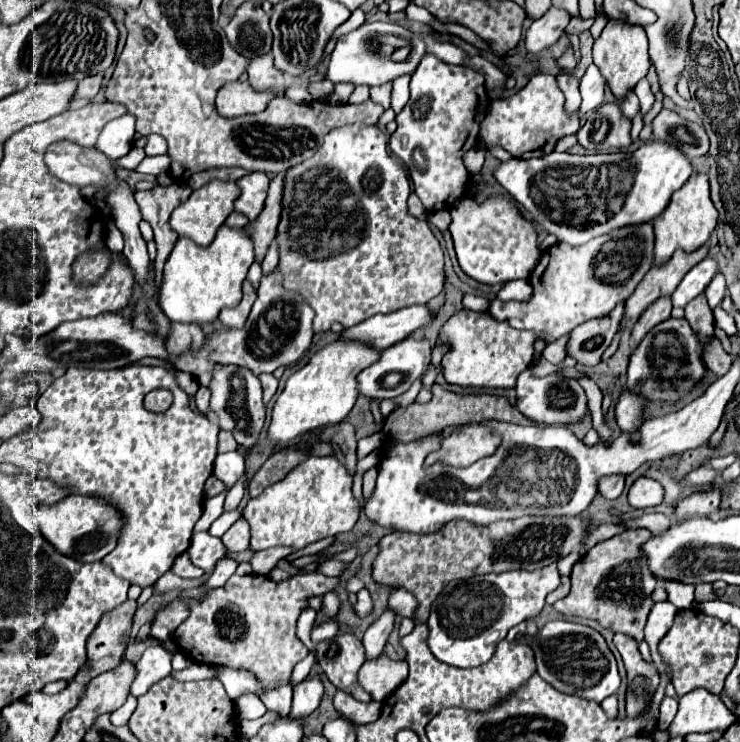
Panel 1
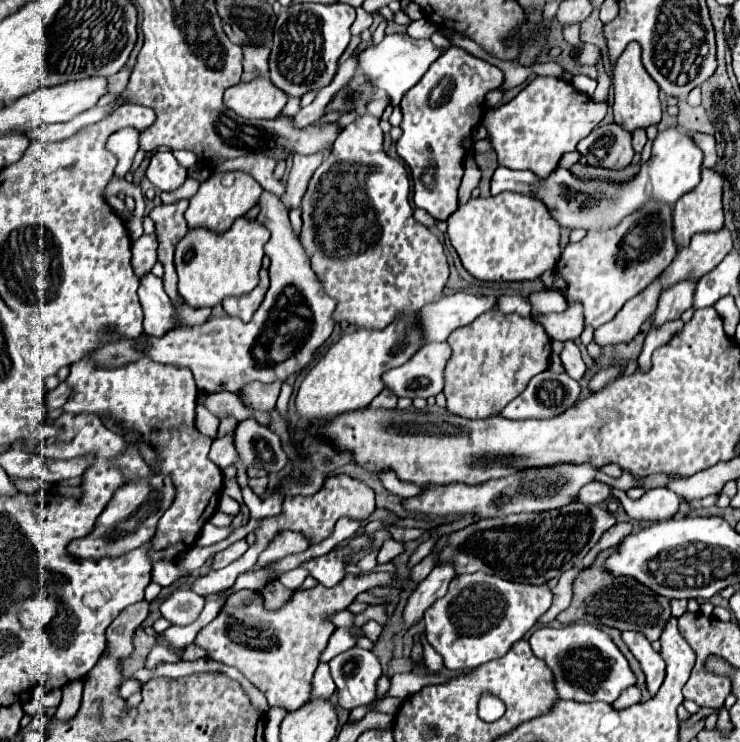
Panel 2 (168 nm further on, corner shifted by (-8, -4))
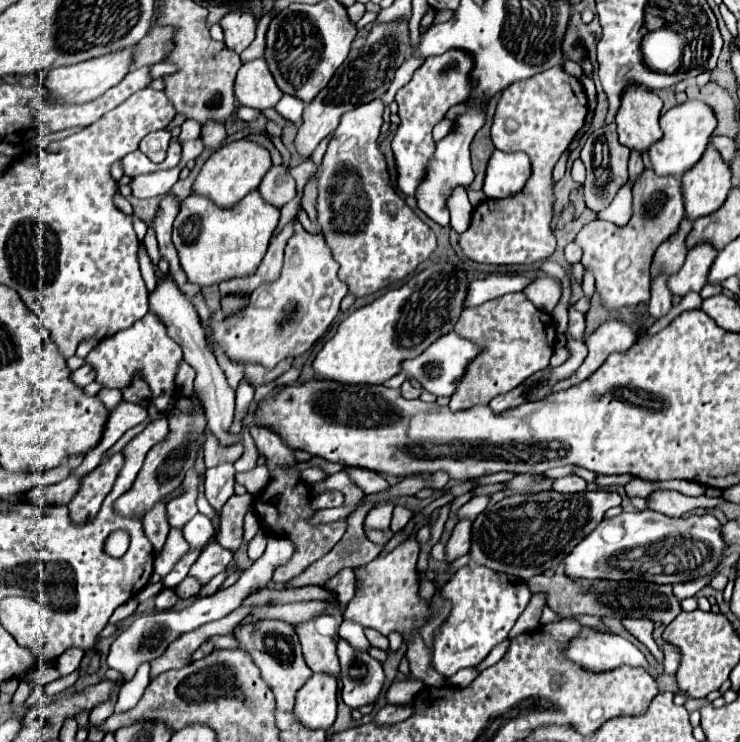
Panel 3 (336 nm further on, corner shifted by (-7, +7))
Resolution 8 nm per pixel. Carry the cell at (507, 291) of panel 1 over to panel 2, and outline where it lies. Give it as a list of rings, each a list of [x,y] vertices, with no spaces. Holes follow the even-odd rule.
[[[543,289],[543,291],[533,291],[529,297],[527,297],[531,309],[535,313],[541,313],[541,315],[547,315],[547,313],[561,313],[567,309],[567,303],[565,303],[565,297],[555,291],[555,289]]]

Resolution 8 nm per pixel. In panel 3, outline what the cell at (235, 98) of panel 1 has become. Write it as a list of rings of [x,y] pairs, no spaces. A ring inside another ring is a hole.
[[[264,58],[242,64],[234,82],[234,94],[242,106],[256,110],[274,108],[282,98],[282,92],[278,90]]]

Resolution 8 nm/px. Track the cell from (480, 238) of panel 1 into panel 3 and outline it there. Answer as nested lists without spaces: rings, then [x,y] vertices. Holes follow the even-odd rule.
[[[550,68],[532,76],[526,84],[512,84],[502,92],[490,132],[492,142],[502,152],[526,152],[532,160],[532,176],[522,194],[506,200],[484,200],[474,208],[470,228],[460,234],[460,246],[468,258],[484,264],[534,264],[554,252],[556,238],[550,230],[554,200],[552,170],[582,128],[586,112],[588,100],[582,84],[562,68]],[[508,118],[518,122],[514,132],[506,130]]]

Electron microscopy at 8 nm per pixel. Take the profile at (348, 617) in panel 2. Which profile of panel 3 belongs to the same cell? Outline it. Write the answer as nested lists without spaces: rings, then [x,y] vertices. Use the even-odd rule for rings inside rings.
[[[238,608],[232,614],[228,614],[226,618],[218,620],[218,622],[210,622],[204,624],[202,628],[196,628],[194,632],[188,632],[186,636],[182,636],[182,640],[176,640],[174,646],[170,646],[160,658],[152,660],[150,664],[150,680],[154,680],[158,674],[162,674],[164,670],[170,668],[180,668],[184,664],[190,664],[190,656],[192,652],[204,644],[210,636],[216,634],[230,634],[230,630],[250,612],[252,608]]]

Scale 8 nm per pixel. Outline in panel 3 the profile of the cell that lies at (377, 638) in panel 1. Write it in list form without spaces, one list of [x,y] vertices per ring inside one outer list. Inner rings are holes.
[[[462,518],[462,520],[456,524],[456,528],[454,528],[454,532],[452,532],[450,540],[448,540],[448,546],[446,546],[448,558],[450,558],[450,560],[456,560],[456,558],[468,554],[468,550],[470,550],[470,540],[472,540],[472,520]]]

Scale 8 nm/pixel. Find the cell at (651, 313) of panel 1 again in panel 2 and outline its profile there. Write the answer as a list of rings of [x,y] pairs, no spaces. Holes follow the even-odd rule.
[[[683,281],[683,283],[677,283],[675,287],[665,289],[653,313],[653,327],[661,327],[667,321],[679,319],[681,313],[691,307],[693,291],[695,291],[695,283],[689,283],[689,281]]]

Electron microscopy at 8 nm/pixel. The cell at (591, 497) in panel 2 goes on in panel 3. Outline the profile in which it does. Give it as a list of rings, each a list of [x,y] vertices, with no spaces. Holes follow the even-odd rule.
[[[574,474],[570,476],[562,476],[562,478],[556,478],[552,482],[552,490],[556,492],[562,492],[562,494],[572,494],[572,492],[582,492],[586,488],[586,482]]]

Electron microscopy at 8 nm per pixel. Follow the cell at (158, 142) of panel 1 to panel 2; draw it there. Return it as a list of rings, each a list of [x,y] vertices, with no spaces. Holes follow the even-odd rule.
[[[167,151],[167,153],[155,153],[151,157],[147,177],[161,191],[175,191],[185,183],[188,174],[187,169],[175,161],[173,153]]]

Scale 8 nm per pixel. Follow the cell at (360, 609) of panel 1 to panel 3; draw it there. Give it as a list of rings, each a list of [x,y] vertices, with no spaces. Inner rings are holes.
[[[366,628],[366,630],[364,630],[364,634],[366,634],[366,638],[368,638],[370,646],[380,648],[380,650],[388,650],[388,638],[386,638],[386,636],[382,636],[380,632],[370,630],[370,628]]]

